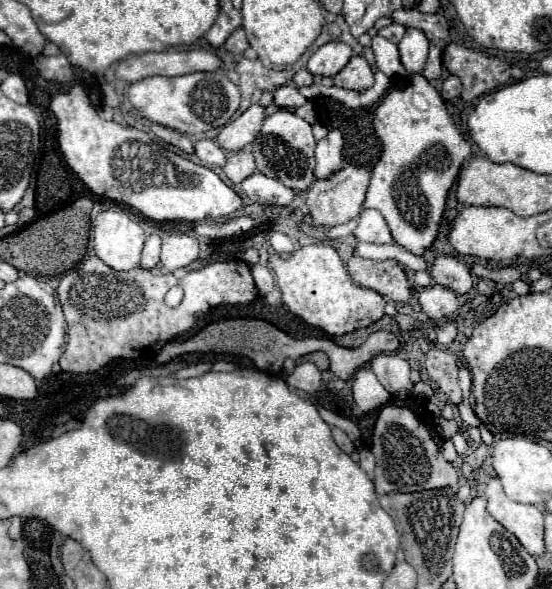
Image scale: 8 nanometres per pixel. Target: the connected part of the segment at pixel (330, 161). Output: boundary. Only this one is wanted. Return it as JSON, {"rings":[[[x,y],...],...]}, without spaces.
{"rings":[[[333,129],[325,139],[317,143],[317,149],[315,149],[315,159],[317,159],[315,177],[317,179],[327,179],[345,165],[341,151],[343,151],[343,135],[337,129]]]}

